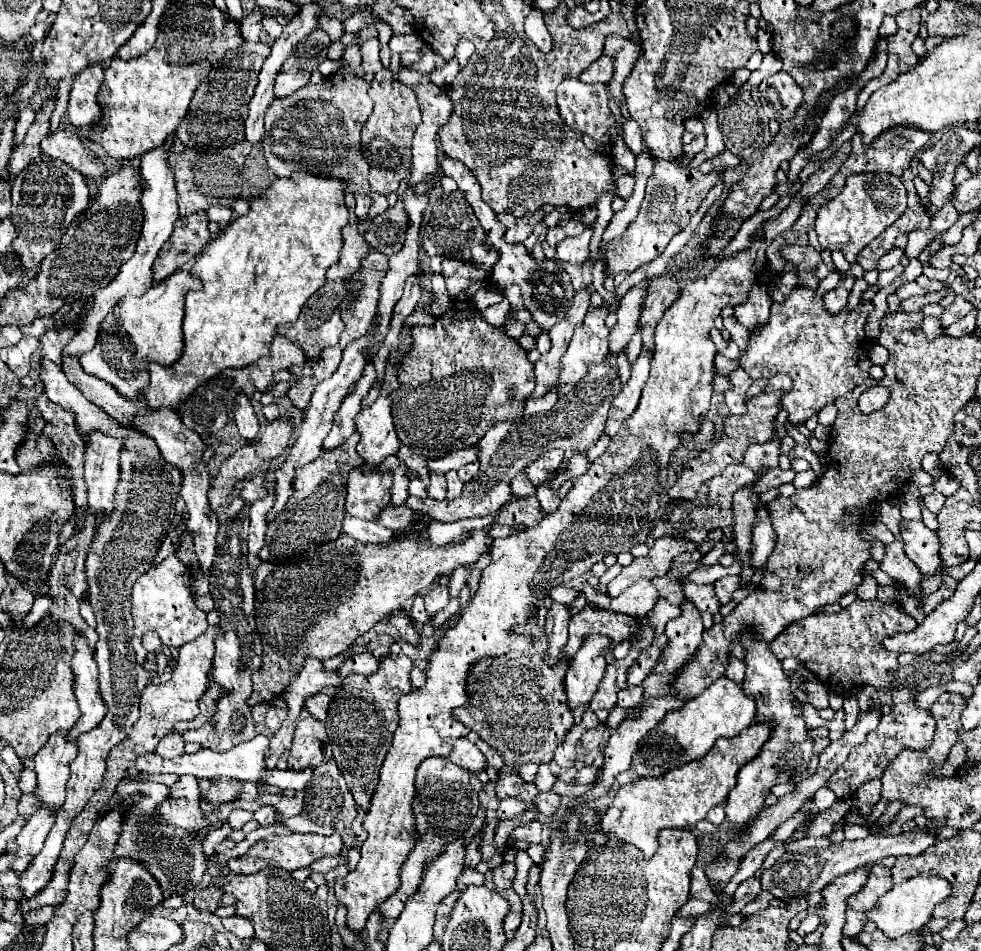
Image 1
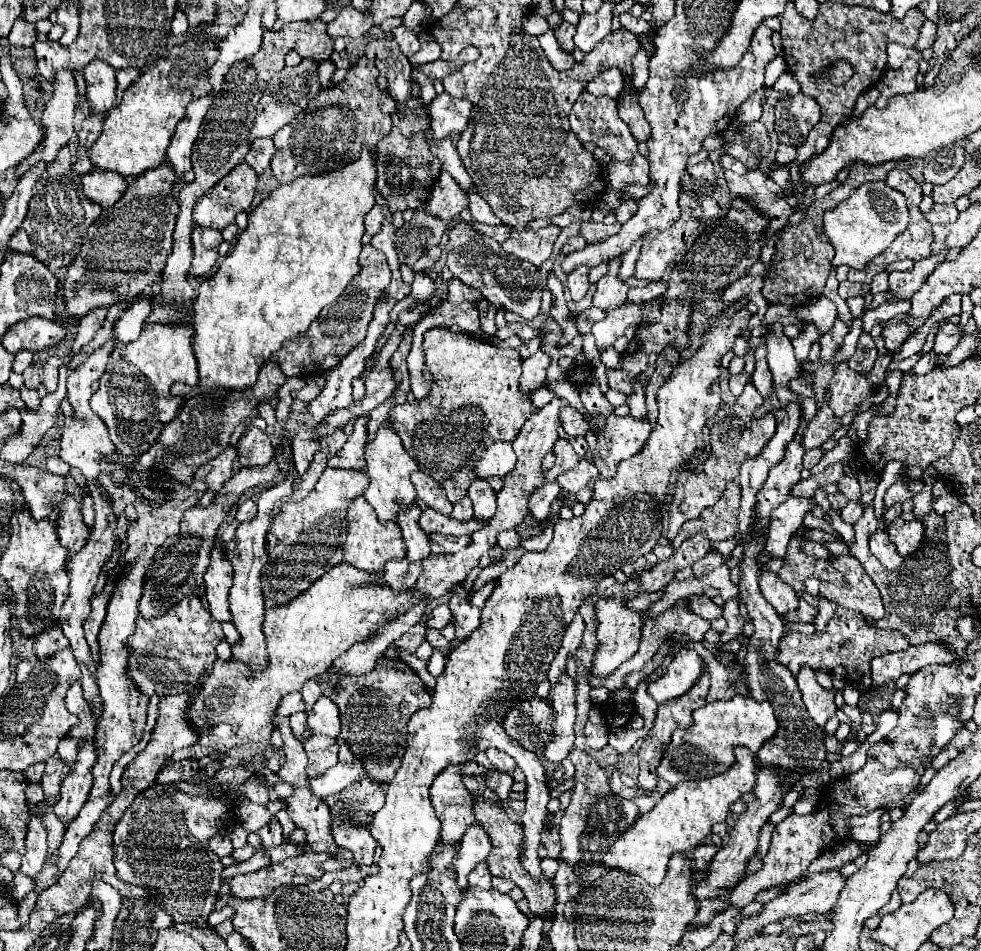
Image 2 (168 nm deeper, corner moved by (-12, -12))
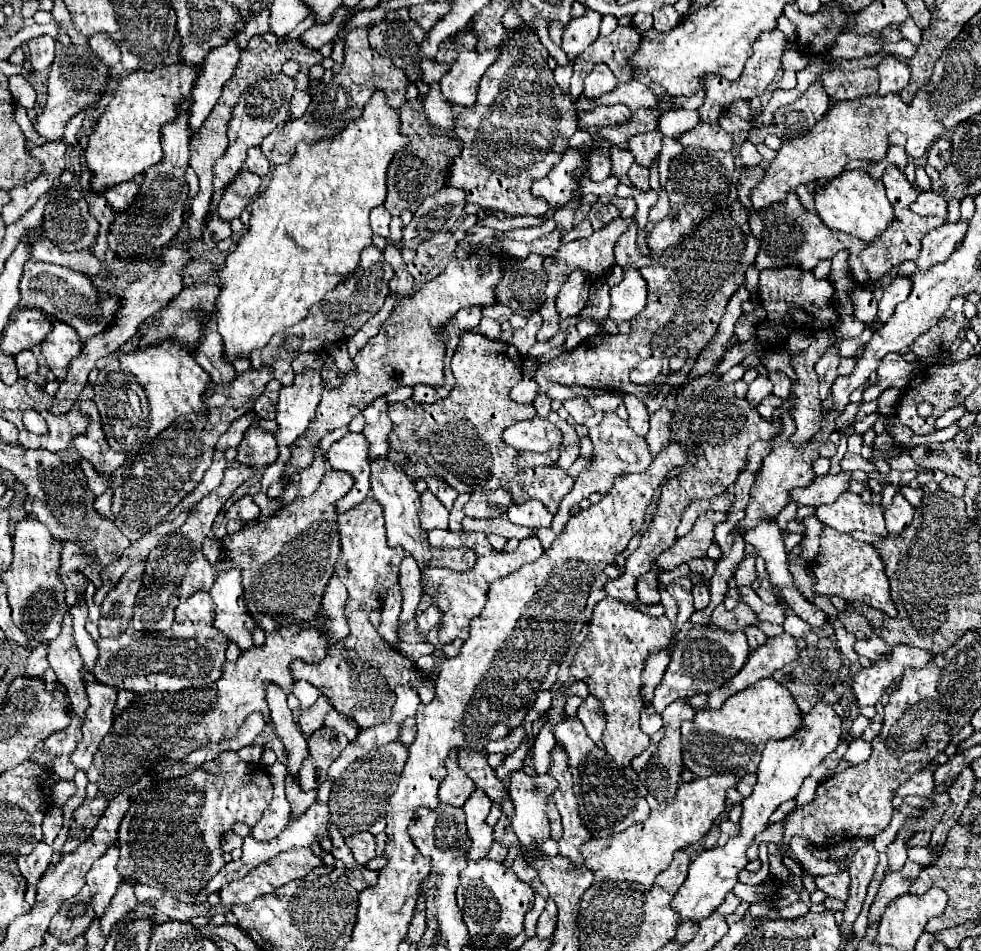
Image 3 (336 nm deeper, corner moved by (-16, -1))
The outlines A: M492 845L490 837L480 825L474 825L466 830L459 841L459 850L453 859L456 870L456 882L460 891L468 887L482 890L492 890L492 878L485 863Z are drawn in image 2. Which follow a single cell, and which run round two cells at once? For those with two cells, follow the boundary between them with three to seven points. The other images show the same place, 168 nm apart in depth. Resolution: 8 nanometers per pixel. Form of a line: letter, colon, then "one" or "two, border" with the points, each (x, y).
A: two, border (484, 862), (479, 863), (467, 875), (469, 886)

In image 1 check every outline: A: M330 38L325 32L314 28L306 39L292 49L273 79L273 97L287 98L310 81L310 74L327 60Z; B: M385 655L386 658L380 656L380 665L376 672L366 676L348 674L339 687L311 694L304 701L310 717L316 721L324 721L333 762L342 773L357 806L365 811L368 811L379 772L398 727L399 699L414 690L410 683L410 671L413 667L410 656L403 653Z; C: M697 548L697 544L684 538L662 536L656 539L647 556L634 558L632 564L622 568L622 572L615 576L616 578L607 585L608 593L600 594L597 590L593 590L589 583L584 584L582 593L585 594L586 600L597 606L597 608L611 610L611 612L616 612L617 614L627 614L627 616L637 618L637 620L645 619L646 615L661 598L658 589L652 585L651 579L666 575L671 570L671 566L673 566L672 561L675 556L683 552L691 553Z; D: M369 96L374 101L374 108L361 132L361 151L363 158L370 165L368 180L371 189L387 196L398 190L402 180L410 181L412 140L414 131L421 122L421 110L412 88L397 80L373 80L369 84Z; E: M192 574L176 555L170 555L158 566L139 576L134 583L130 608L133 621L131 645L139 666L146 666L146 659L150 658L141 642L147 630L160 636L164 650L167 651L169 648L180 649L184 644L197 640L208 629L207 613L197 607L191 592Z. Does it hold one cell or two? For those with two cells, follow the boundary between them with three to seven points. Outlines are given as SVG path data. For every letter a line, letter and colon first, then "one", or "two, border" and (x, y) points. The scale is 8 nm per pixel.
A: one
B: two, border (334, 690), (329, 700), (324, 720)
C: two, border (650, 579), (641, 577), (615, 597), (609, 596), (608, 593)
D: one
E: one

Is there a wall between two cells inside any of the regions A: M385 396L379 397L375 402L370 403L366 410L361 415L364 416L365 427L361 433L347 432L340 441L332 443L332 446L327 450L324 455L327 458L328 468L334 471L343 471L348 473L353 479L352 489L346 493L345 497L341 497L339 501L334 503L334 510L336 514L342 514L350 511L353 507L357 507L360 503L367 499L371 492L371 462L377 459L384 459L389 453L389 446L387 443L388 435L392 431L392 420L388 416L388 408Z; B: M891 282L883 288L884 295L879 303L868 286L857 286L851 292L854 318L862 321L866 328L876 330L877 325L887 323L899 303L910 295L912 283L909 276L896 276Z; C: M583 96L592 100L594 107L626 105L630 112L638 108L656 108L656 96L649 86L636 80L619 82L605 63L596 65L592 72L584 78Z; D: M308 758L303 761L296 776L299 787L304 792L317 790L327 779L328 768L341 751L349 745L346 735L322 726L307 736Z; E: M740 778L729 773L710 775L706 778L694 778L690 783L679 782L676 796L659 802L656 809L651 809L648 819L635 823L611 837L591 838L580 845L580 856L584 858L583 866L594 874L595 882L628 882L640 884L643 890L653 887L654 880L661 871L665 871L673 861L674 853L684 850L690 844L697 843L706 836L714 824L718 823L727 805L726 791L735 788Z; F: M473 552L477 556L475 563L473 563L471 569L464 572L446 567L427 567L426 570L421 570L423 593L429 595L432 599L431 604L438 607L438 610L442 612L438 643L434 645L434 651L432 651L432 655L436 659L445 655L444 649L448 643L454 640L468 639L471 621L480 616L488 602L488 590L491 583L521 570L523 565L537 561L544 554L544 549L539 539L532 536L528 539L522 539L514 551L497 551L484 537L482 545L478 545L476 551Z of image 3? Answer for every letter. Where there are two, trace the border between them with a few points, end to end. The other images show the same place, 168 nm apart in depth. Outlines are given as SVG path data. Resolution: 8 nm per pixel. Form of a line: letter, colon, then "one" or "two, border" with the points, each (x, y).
A: two, border (361, 431), (368, 443), (367, 455), (370, 462)
B: two, border (879, 303), (875, 314), (875, 322), (866, 325)
C: two, border (619, 82), (614, 88), (594, 99)
D: one
E: one
F: one

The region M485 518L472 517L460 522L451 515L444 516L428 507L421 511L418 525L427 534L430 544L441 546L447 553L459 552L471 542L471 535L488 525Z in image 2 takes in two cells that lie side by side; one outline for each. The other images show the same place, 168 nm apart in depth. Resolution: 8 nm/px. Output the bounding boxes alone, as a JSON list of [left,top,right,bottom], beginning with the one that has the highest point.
[[418,507,489,537],[427,533,471,553]]

